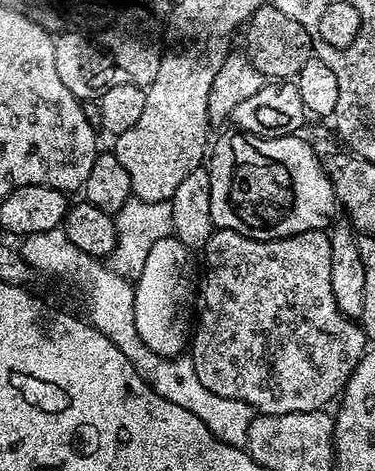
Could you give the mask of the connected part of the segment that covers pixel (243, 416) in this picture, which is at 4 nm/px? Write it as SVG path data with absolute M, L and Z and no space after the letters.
M59 227L52 231L37 233L21 242L20 252L35 274L43 273L46 277L59 277L70 285L82 289L82 297L86 300L86 313L91 325L99 329L105 337L112 339L124 355L128 355L128 363L136 367L136 375L144 379L168 403L177 403L184 411L192 411L216 439L228 443L237 449L245 449L248 443L248 429L252 427L256 410L240 399L224 399L224 395L216 395L200 383L200 375L196 375L196 367L189 355L177 357L161 357L150 347L145 346L140 335L136 335L136 311L134 310L134 287L126 278L114 273L101 260L84 255L80 247L72 247L68 243L68 235Z

